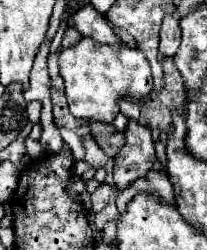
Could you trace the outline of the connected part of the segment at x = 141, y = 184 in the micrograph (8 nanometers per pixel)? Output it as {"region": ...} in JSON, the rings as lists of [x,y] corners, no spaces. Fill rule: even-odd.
{"region":[[[151,170],[147,176],[139,178],[127,190],[123,190],[123,192],[117,194],[117,208],[119,208],[119,212],[125,212],[127,210],[127,202],[131,202],[141,192],[157,194],[165,204],[175,206],[175,188],[169,182],[169,174],[167,172]]]}

